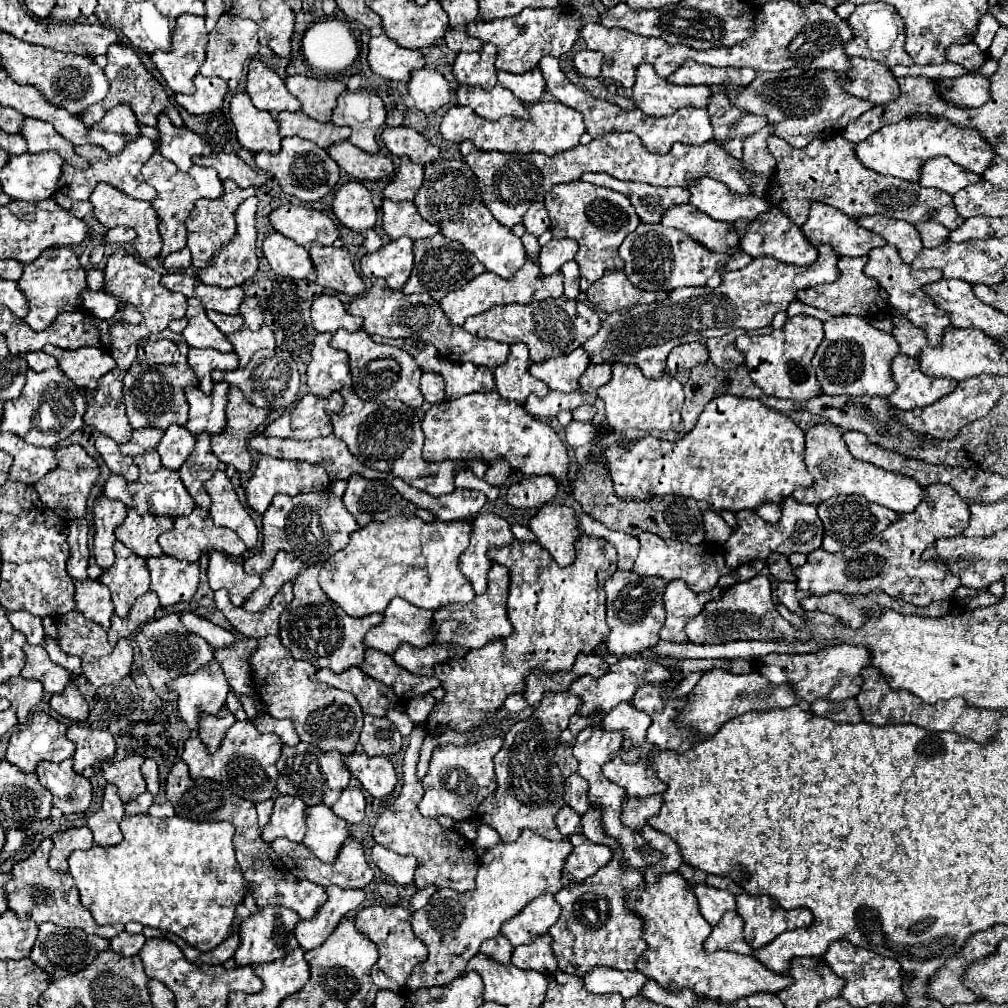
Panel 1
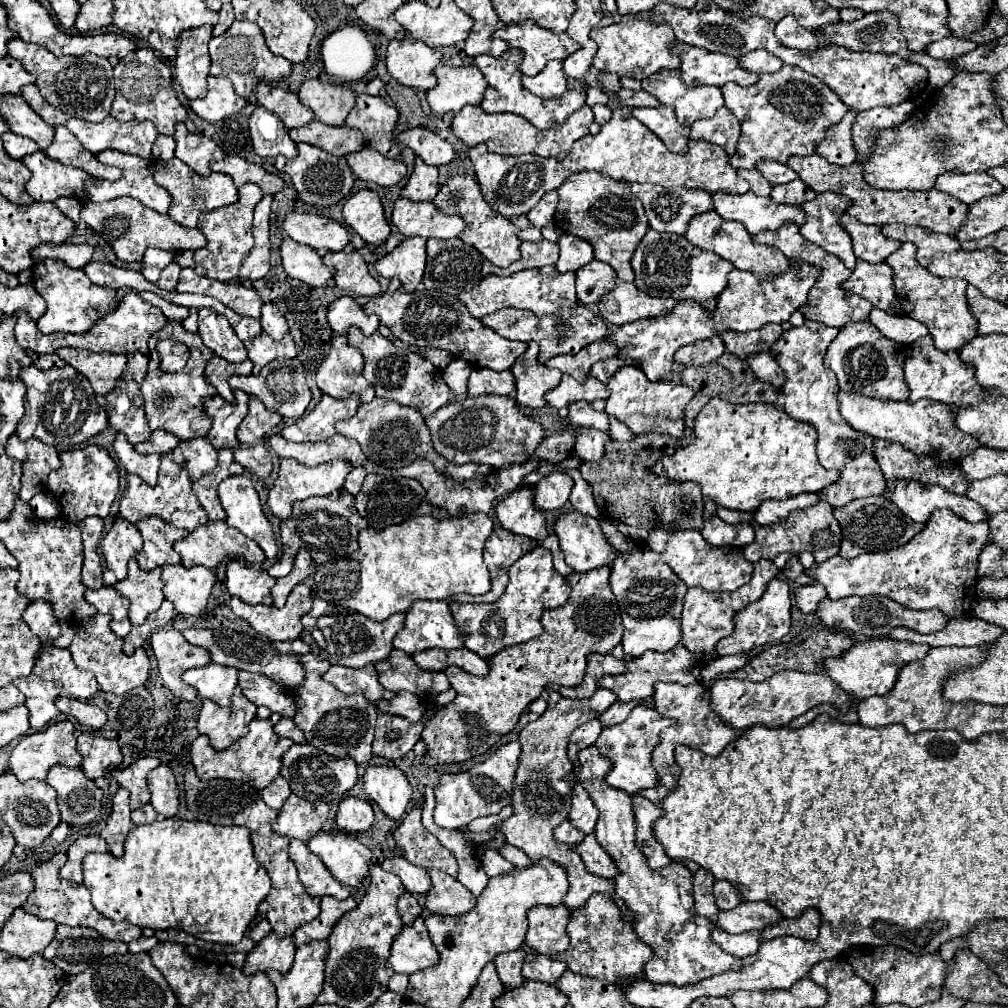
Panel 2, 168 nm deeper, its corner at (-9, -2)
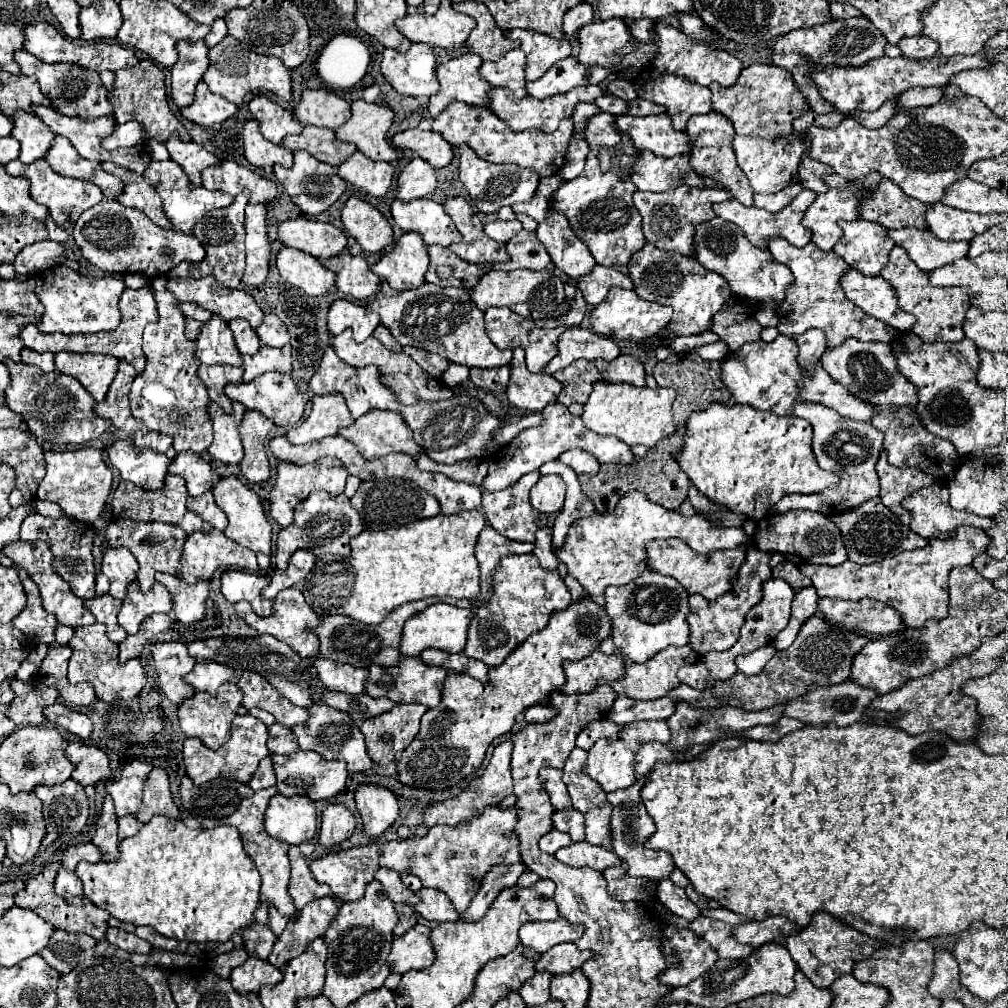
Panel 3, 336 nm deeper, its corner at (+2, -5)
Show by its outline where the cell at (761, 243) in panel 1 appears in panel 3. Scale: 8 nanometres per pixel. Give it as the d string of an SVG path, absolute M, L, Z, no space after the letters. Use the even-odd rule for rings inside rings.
M767 238L767 248L779 264L785 264L793 272L793 284L785 290L785 300L777 308L779 326L777 330L787 336L803 334L809 328L819 328L827 336L827 346L837 346L845 338L853 336L863 342L893 342L897 338L897 330L885 322L871 318L865 310L857 308L847 300L845 292L839 286L841 274L849 268L835 252L817 250L813 242L803 248L789 244L783 238Z

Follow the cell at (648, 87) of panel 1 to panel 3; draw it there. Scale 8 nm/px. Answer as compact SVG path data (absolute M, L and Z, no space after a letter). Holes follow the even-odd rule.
M657 70L649 72L647 80L639 84L637 94L665 106L675 130L683 130L693 114L707 114L711 110L709 88L685 82L673 74L661 74Z

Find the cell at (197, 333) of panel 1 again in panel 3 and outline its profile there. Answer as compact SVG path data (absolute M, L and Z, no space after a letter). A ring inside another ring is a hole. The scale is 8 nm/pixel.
M211 316L211 320L201 326L195 354L203 364L229 364L229 366L243 364L241 354L233 342L233 334L227 322L219 316Z

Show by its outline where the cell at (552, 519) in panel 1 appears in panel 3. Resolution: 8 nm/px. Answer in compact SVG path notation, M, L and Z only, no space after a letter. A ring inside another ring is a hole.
M631 490L629 494L625 494L617 508L613 510L613 514L593 514L587 516L583 520L577 520L571 528L569 534L565 538L565 542L561 544L561 548L557 548L557 560L561 560L567 566L567 572L593 596L599 598L603 596L605 588L611 584L623 586L629 584L637 572L643 570L645 564L645 542L653 540L653 538L683 538L695 552L699 554L707 554L713 550L721 550L721 548L749 548L751 546L751 538L747 536L747 532L743 528L723 528L723 526L713 526L713 522L709 522L705 516L695 514L691 518L675 512L675 510L665 510L659 504L649 502L641 492Z

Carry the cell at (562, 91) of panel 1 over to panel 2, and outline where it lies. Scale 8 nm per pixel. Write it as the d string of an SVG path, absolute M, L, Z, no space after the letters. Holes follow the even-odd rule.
M660 105L656 109L632 109L632 115L644 123L664 145L674 153L688 151L688 135L690 127L684 127L676 121L676 113L668 105Z

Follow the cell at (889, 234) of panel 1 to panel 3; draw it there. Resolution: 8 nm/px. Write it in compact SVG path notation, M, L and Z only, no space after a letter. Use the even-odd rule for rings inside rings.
M901 228L901 230L889 230L889 238L907 250L909 258L917 264L917 268L929 272L939 266L945 266L957 258L967 256L967 242L941 242L939 238L933 238L929 230L917 230L917 228Z

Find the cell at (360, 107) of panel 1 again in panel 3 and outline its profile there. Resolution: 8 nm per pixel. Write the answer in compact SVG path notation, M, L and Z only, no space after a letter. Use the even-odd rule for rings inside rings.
M365 100L351 102L351 118L335 130L337 138L351 142L359 152L371 160L395 162L401 156L399 148L389 146L387 130L393 122L393 110L383 104L369 104Z

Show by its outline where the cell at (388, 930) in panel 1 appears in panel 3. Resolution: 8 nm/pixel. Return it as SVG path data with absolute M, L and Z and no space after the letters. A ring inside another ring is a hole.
M415 924L407 934L397 936L389 952L389 970L405 974L407 970L423 970L433 964L433 948L429 942L431 928L425 924Z

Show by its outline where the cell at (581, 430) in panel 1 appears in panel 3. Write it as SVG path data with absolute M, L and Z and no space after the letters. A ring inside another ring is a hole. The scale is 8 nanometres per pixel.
M567 450L565 454L559 456L561 462L565 462L567 466L571 466L577 474L595 474L599 470L599 462L597 458L593 458L593 454L585 452L585 450Z

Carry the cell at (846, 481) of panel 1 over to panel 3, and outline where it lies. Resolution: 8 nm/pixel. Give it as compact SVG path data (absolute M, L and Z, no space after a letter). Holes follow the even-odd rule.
M937 482L917 490L913 496L905 498L903 508L911 514L909 528L923 538L951 536L953 530L961 524L975 526L981 530L987 530L993 524L993 520L989 518L981 518L981 516L951 508L949 490L945 482L943 484Z

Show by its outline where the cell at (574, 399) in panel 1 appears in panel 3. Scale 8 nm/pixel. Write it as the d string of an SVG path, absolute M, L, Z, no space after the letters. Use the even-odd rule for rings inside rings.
M577 360L565 370L555 372L553 376L563 384L563 390L557 400L565 406L569 406L571 402L585 404L593 390L593 384L601 380L601 374L597 374L597 368L589 360Z

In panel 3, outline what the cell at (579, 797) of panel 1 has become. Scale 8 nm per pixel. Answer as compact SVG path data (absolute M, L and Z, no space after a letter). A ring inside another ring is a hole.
M575 808L557 810L553 814L553 826L561 832L567 832L573 838L573 842L585 840L585 818Z

